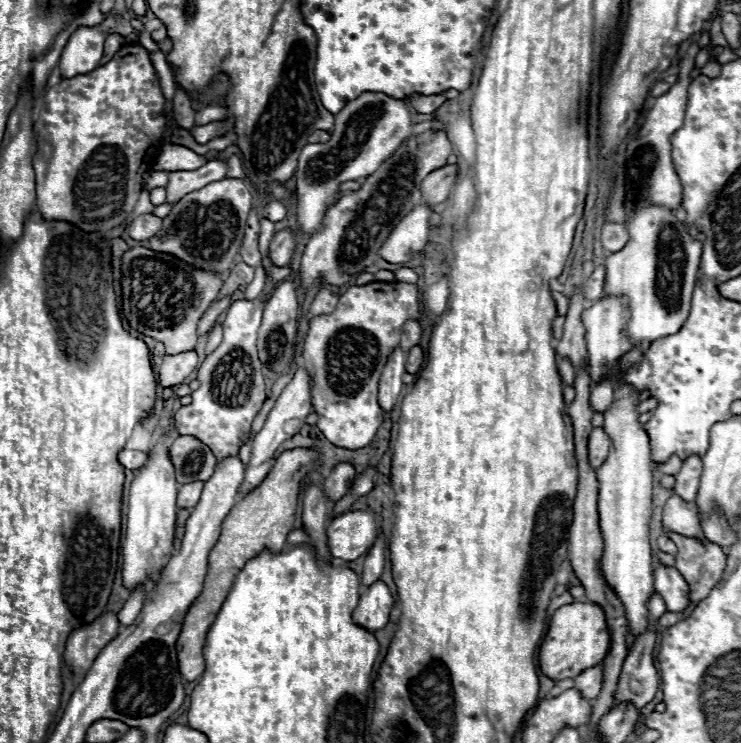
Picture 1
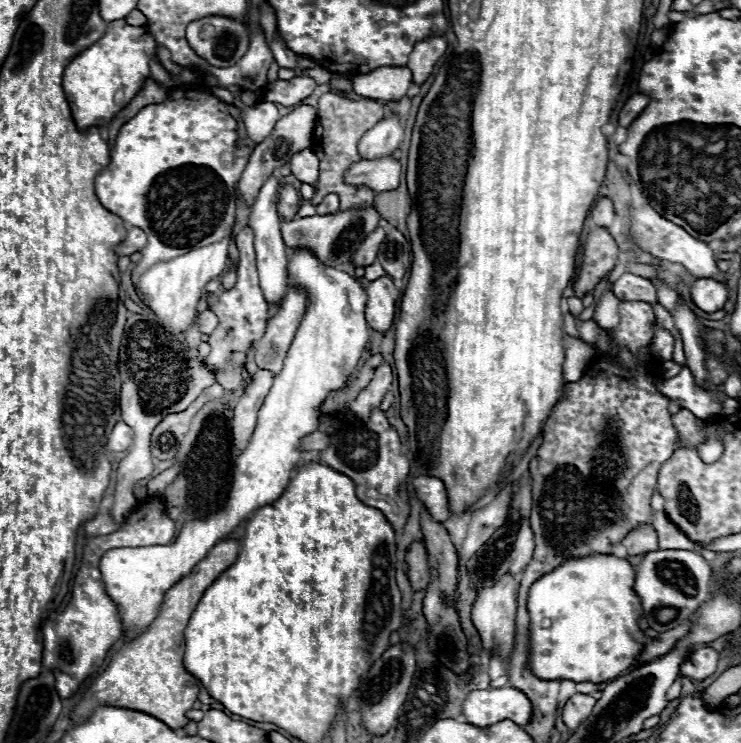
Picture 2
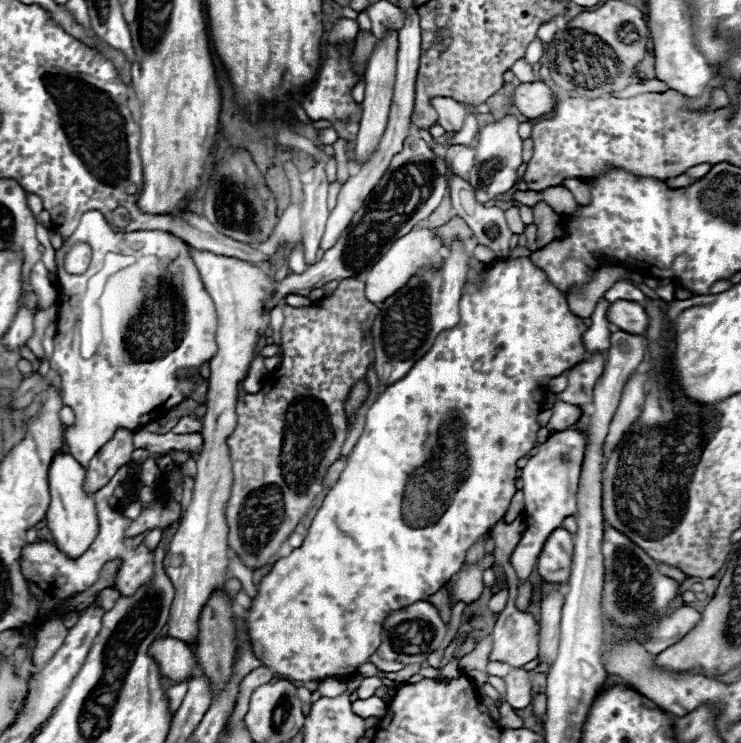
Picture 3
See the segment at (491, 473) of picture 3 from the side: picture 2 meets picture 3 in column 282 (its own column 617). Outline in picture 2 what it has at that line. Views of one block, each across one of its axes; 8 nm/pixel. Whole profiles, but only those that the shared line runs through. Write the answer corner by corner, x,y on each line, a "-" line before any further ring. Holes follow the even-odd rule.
584,556
584,558
576,558
576,560
564,560
564,564
560,564
560,568
554,568
552,572
544,574
540,580
536,580
536,584
530,586
528,590
528,614
530,614
530,628
528,628
528,668
534,676
538,676
540,680
572,680
572,682
592,682
592,684
602,684
608,680
616,680
624,670
632,668
636,662
636,656
640,656
642,648
644,648
644,634
638,626
638,618
642,616
642,606
640,606
640,598
636,596
636,592
632,590
634,584
634,576
636,570
634,566
626,560
626,558
616,558
616,556

